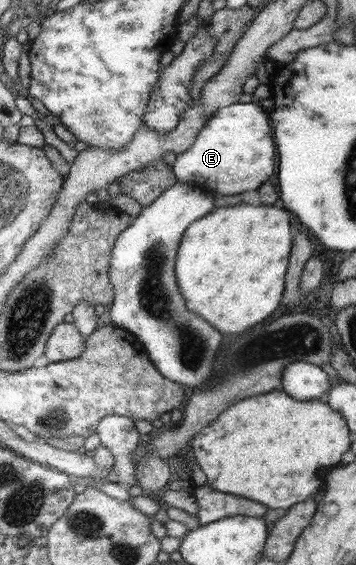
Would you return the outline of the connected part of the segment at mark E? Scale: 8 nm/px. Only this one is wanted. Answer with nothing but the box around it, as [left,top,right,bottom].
[173,99,276,196]

